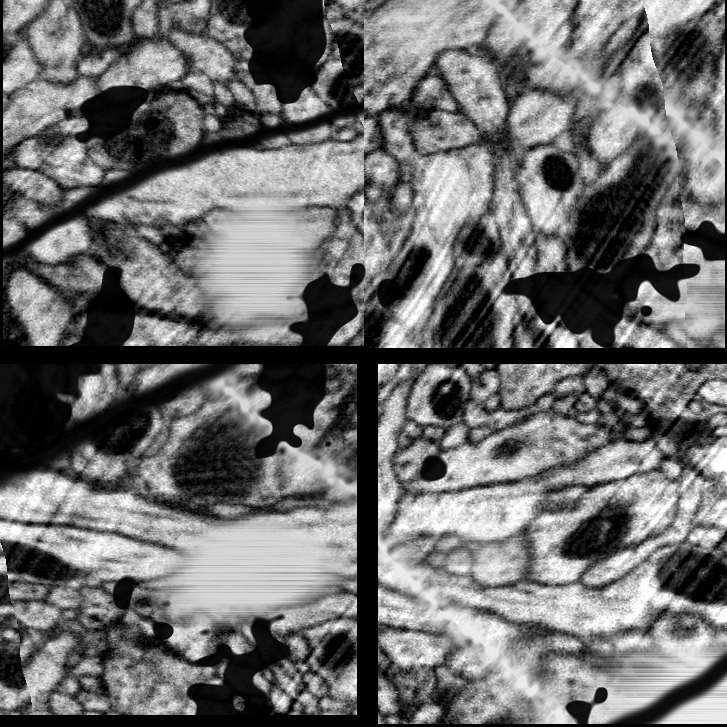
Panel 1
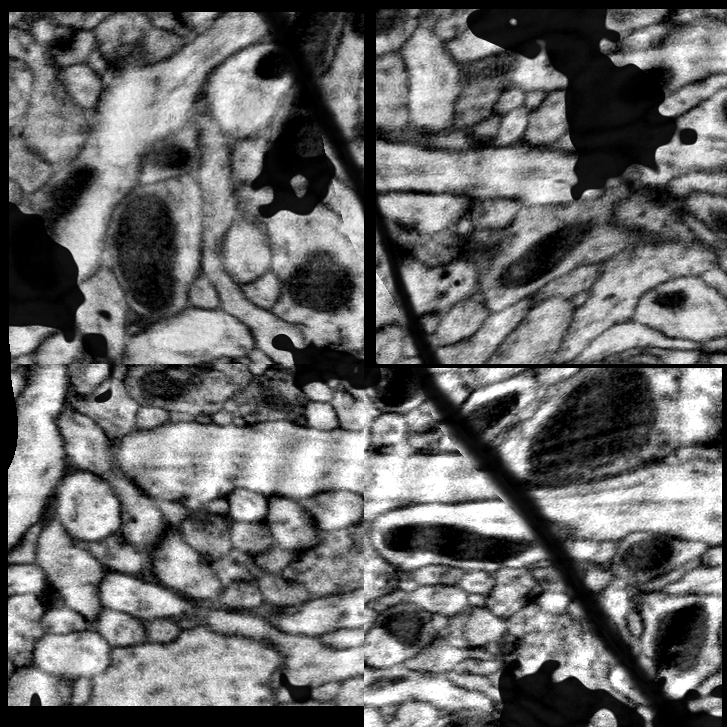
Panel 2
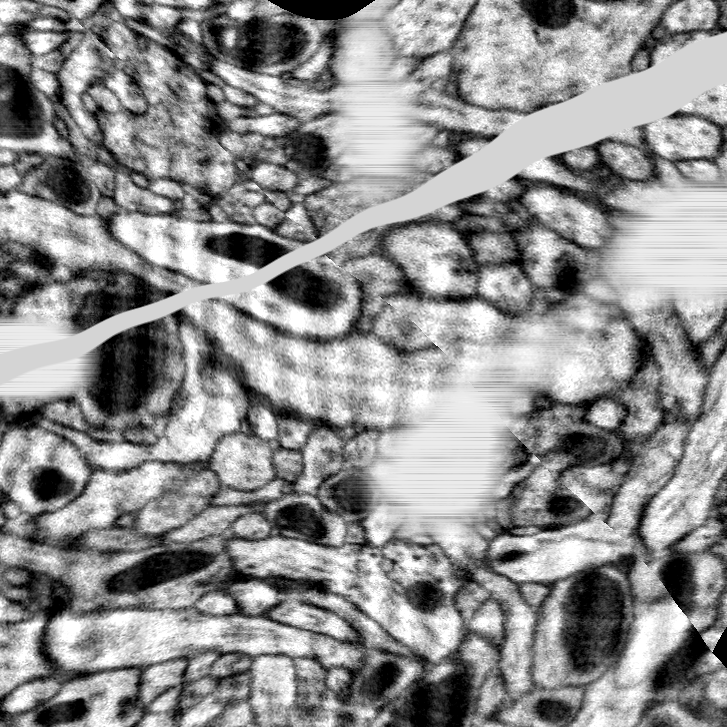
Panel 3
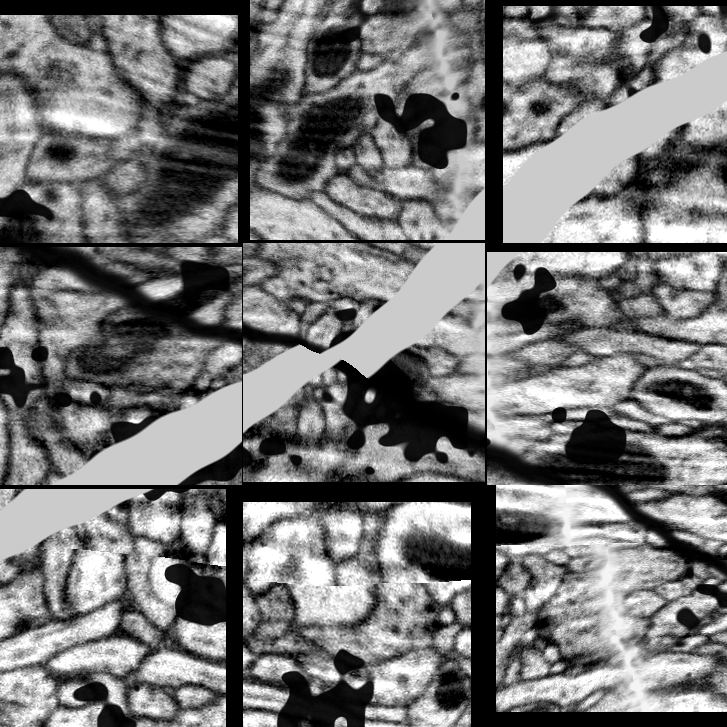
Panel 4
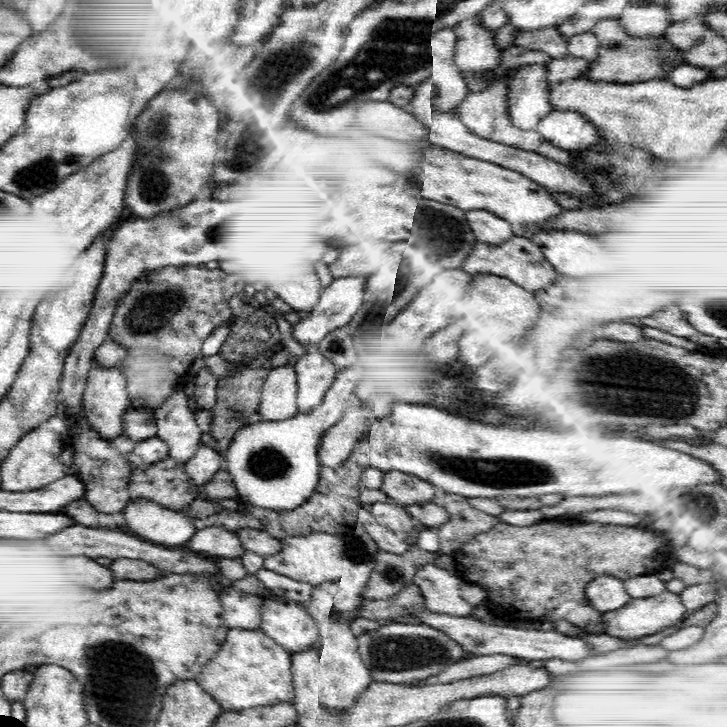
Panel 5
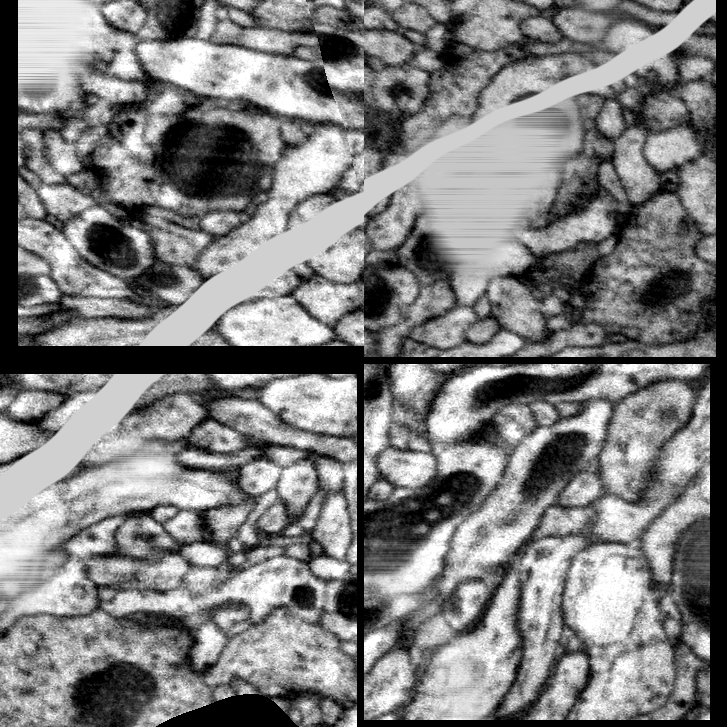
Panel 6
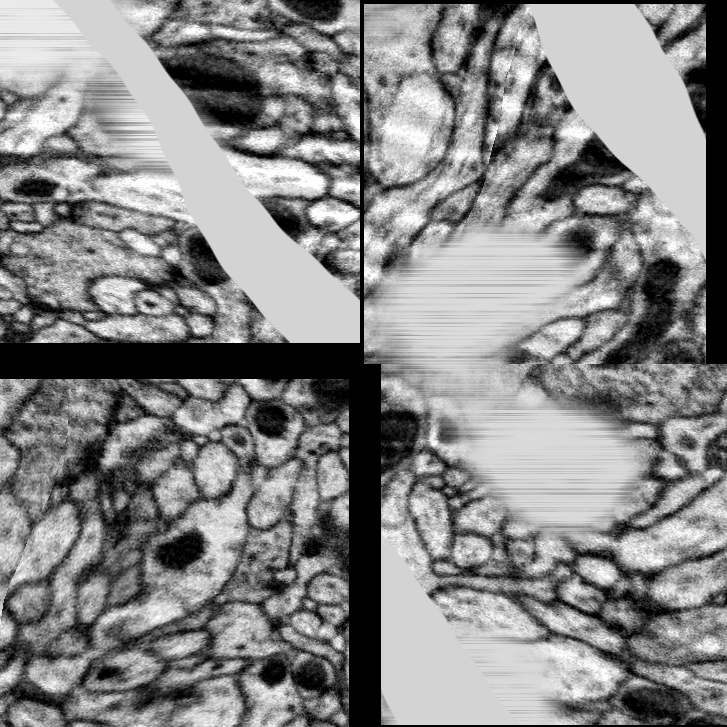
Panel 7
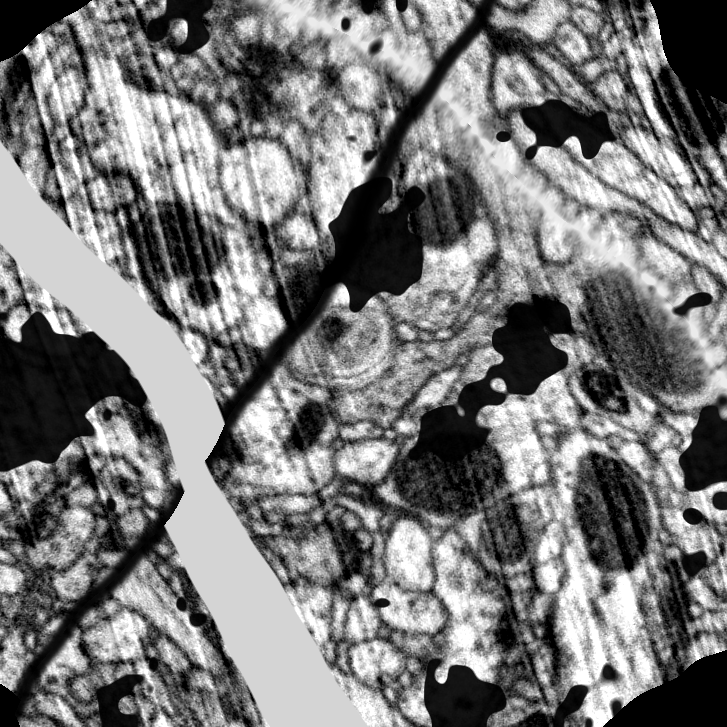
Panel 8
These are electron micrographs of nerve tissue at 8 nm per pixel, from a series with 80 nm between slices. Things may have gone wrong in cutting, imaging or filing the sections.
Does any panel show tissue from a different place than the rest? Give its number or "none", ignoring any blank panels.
8

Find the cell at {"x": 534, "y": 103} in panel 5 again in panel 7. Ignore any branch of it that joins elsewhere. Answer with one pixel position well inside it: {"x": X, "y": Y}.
{"x": 472, "y": 550}

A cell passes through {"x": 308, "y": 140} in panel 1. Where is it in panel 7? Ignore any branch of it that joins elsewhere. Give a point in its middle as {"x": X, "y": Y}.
{"x": 215, "y": 470}

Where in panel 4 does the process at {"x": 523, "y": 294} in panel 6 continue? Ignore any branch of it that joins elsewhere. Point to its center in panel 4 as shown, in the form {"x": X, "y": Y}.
{"x": 276, "y": 320}

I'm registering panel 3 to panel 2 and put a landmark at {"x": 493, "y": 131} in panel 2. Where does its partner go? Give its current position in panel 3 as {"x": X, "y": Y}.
{"x": 215, "y": 666}

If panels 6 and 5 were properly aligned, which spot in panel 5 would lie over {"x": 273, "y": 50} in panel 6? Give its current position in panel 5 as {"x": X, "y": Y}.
{"x": 594, "y": 494}

